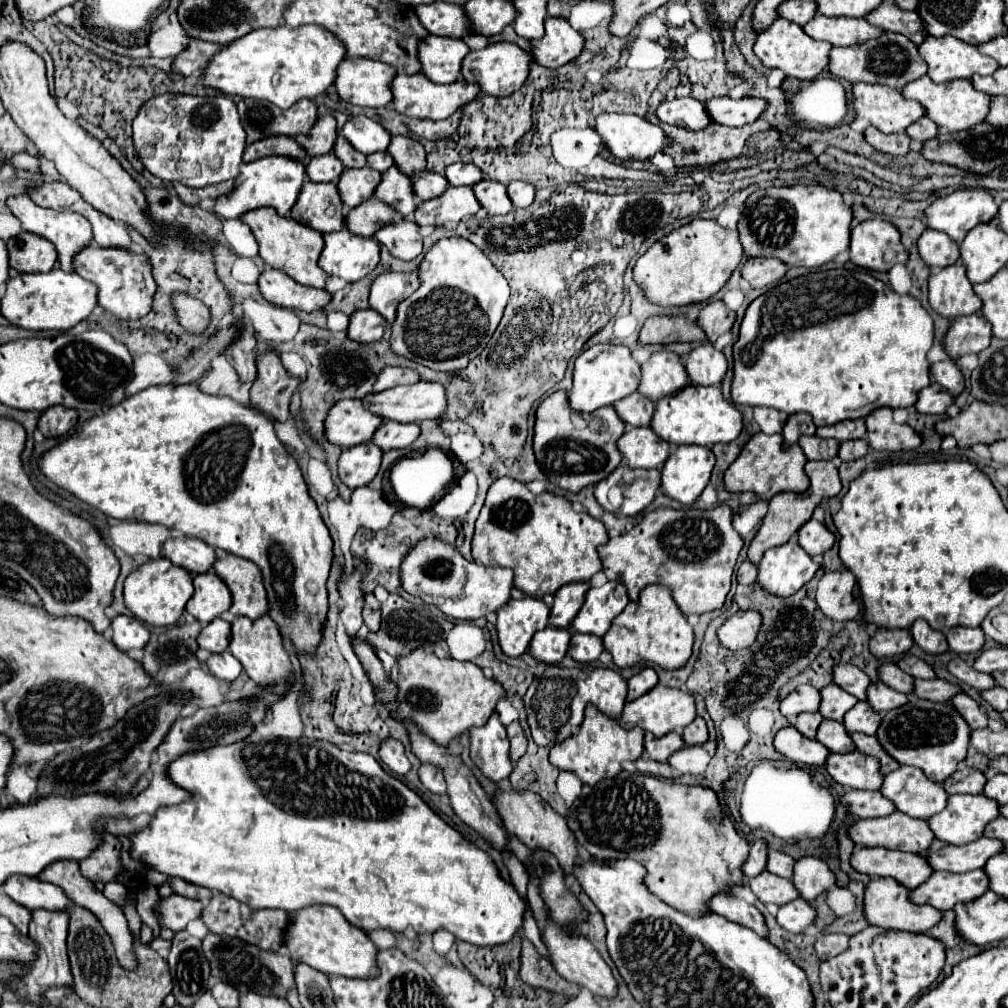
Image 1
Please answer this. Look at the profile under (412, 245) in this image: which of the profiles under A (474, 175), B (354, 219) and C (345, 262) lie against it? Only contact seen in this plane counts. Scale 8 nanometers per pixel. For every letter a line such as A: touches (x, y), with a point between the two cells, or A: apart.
A: apart
B: touches (385, 225)
C: touches (377, 241)

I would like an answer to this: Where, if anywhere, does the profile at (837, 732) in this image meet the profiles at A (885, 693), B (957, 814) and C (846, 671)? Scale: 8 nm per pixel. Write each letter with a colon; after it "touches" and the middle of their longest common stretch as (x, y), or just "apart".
A: apart
B: apart
C: apart

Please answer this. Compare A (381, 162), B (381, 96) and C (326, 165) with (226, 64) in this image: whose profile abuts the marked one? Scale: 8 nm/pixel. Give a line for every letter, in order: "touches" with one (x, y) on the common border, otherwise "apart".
A: apart
B: touches (337, 71)
C: apart

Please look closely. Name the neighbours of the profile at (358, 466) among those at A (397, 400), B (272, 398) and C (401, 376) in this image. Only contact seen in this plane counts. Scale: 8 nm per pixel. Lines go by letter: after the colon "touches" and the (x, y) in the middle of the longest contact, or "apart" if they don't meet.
A: apart
B: apart
C: apart

